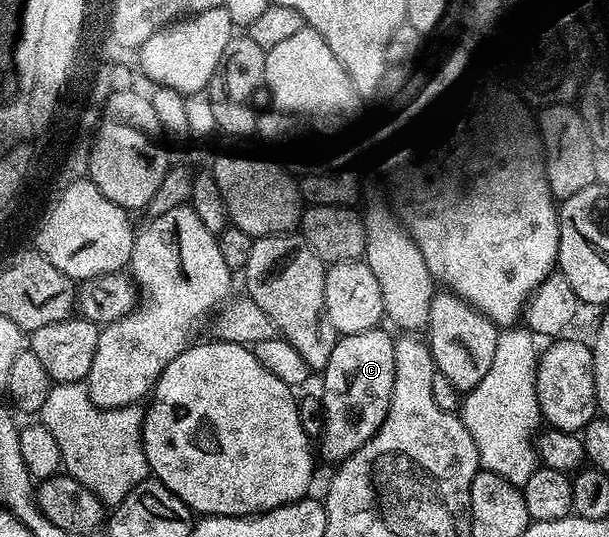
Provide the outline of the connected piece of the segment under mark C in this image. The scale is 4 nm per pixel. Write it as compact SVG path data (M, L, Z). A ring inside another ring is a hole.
M377 326L358 334L340 336L330 354L330 362L322 370L324 445L318 448L318 452L333 462L353 456L382 426L388 413L394 390L396 345L393 337L388 337L382 329Z

